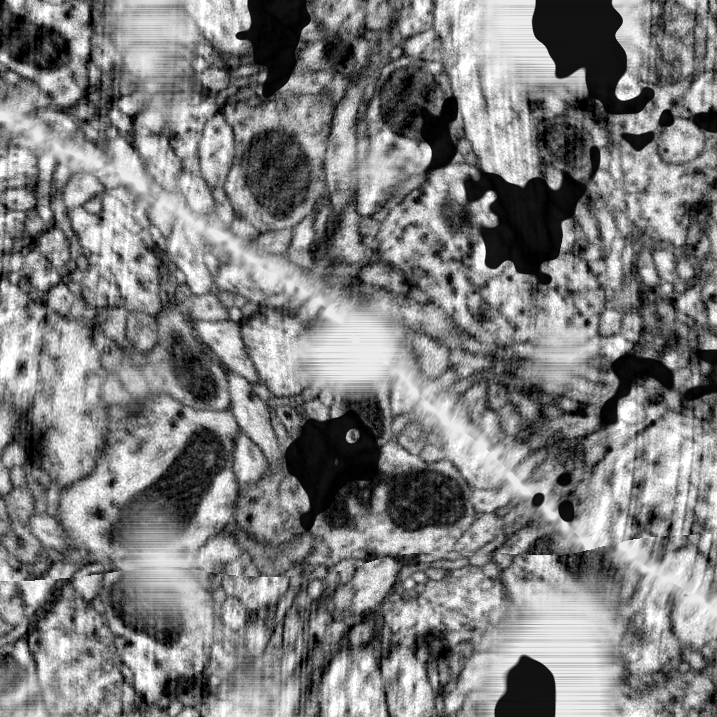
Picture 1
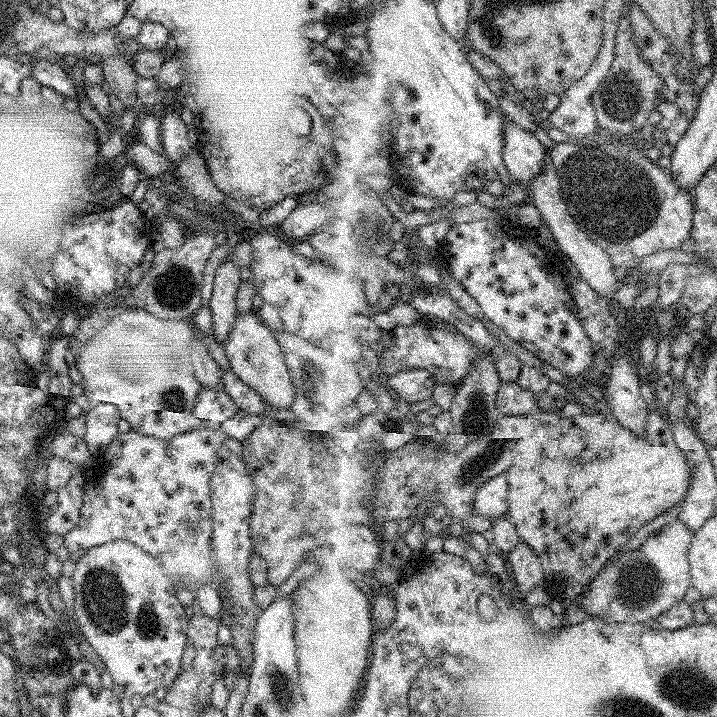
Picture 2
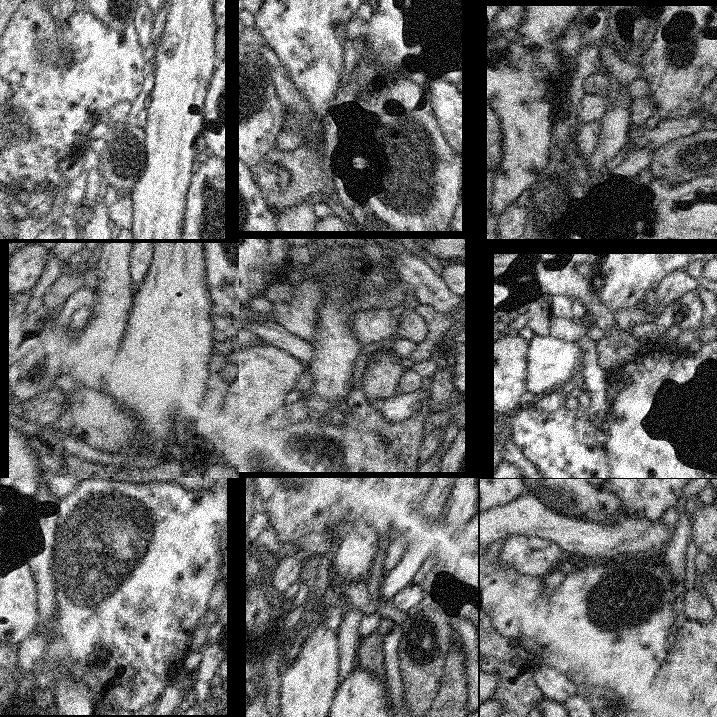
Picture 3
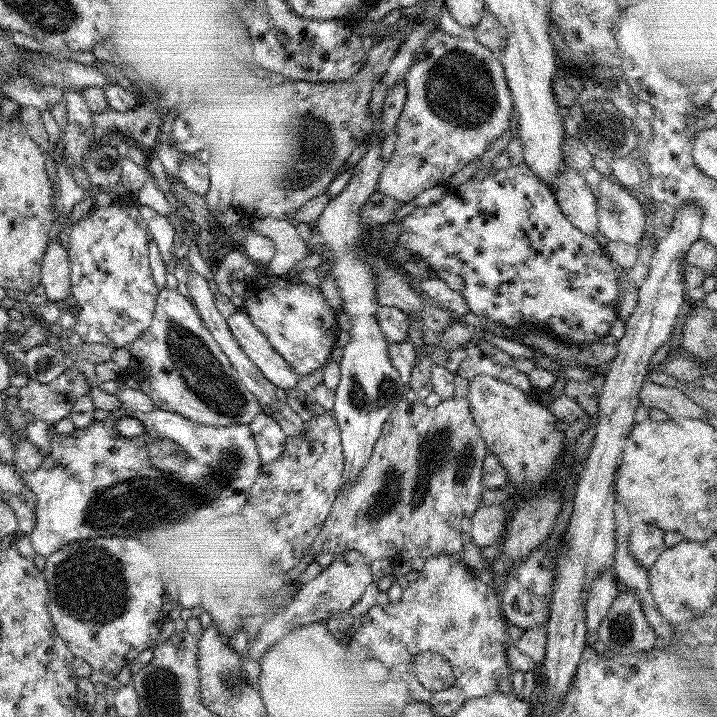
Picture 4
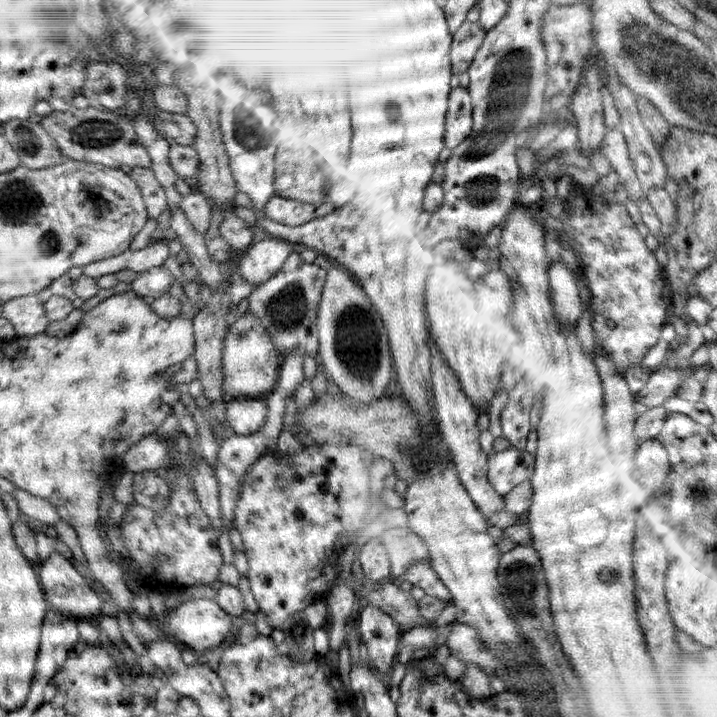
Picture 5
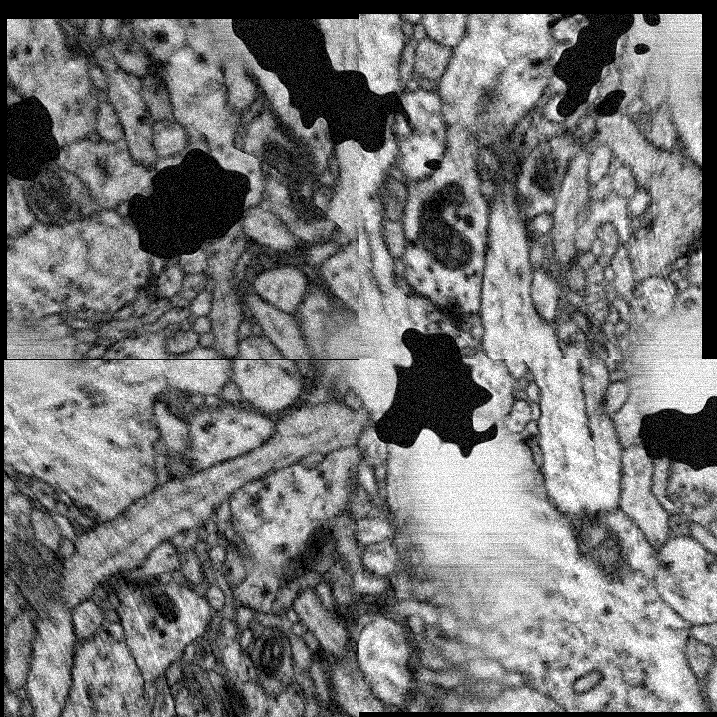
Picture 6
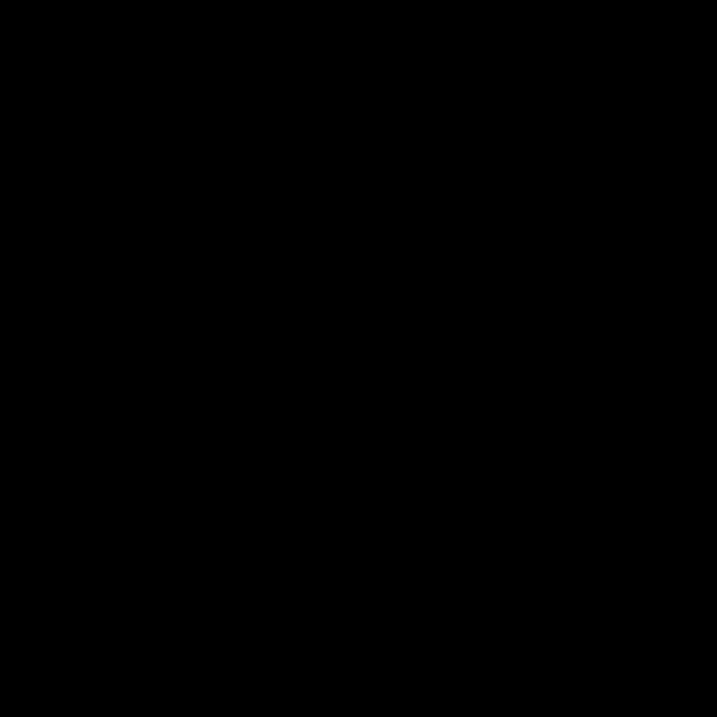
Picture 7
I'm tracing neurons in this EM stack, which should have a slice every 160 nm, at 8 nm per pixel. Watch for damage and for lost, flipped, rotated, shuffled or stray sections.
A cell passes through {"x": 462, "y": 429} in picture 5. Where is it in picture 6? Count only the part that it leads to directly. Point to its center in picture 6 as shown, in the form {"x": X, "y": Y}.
{"x": 585, "y": 605}

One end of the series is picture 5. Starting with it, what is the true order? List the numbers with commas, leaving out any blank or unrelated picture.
5, 6, 3, 1, 4, 2

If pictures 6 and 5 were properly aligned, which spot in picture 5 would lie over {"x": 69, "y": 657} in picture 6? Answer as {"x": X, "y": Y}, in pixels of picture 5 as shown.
{"x": 32, "y": 663}

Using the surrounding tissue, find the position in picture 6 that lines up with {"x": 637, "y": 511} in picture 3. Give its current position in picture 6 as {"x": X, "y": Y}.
{"x": 108, "y": 508}

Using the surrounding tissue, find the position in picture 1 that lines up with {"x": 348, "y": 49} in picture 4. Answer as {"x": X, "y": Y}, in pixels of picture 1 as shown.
{"x": 316, "y": 59}

